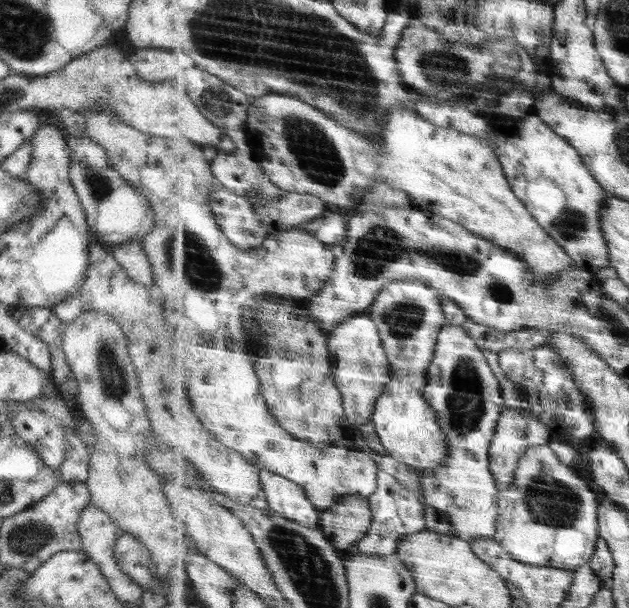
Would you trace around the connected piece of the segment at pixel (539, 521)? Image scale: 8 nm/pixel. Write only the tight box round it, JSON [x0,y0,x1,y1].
[494,444,601,571]

